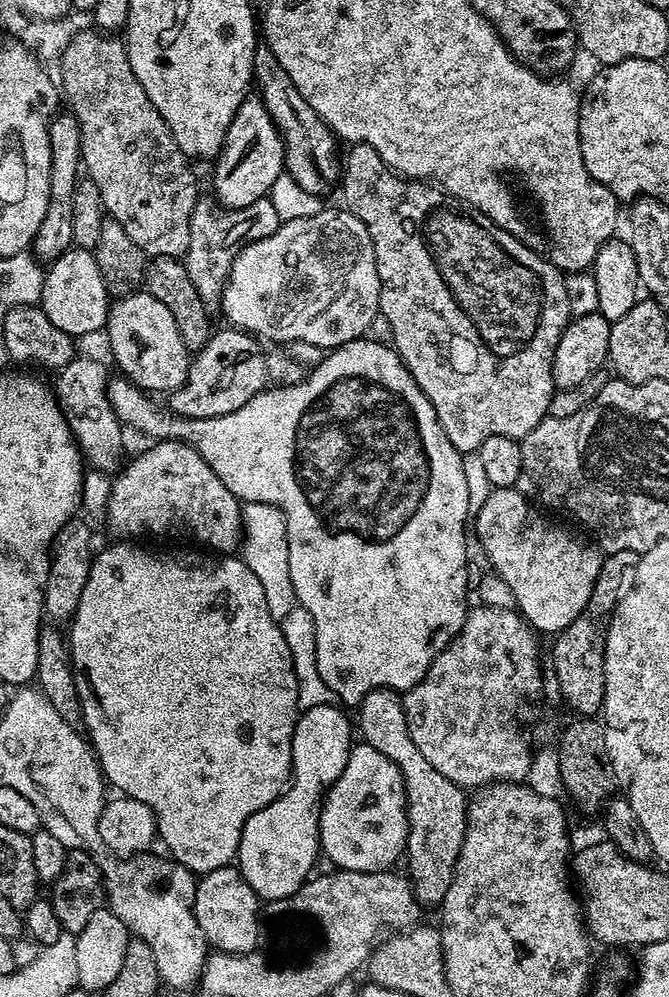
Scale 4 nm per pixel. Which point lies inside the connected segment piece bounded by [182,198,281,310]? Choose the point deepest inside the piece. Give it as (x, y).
(217, 235)

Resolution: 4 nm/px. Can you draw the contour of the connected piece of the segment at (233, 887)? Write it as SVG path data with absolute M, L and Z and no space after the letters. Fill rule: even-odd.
M229 866L203 873L196 885L194 914L209 945L217 952L241 956L256 949L262 939L262 901L242 878L239 867Z

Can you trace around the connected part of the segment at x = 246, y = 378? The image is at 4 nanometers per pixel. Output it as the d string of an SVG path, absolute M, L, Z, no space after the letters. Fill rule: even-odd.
M231 326L213 331L206 346L191 357L186 382L177 392L171 393L170 407L177 416L191 420L198 418L218 418L230 414L250 398L263 392L268 379L268 358L261 341L257 337Z

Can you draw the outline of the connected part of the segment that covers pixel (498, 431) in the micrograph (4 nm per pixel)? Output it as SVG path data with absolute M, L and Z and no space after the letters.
M353 144L347 149L346 155L342 160L342 189L344 188L344 204L343 207L350 214L354 214L354 218L358 218L366 226L366 230L370 234L370 242L374 242L374 262L378 266L378 282L380 283L380 310L379 315L382 320L388 323L388 332L392 335L390 339L391 347L396 349L397 354L402 358L402 362L406 366L406 370L410 370L410 374L414 378L414 382L418 382L418 386L422 390L422 394L426 394L426 398L430 398L430 406L434 406L434 414L438 418L438 422L442 426L442 430L446 430L446 438L450 438L452 445L456 447L461 454L467 454L475 452L476 449L482 446L482 442L486 442L486 438L494 438L495 436L505 436L511 440L523 441L526 434L530 434L530 430L534 430L534 426L538 426L538 422L542 422L545 416L548 415L548 407L550 406L550 398L554 391L554 385L552 383L552 367L554 366L554 350L558 350L558 342L562 338L562 334L566 330L566 326L570 323L570 313L568 311L568 303L566 302L566 286L564 285L565 273L560 269L555 268L550 261L545 260L543 256L538 255L534 250L530 250L530 246L526 246L518 238L514 238L514 234L510 234L506 230L502 230L502 226L498 226L490 218L486 218L486 214L482 214L477 208L471 208L468 218L464 216L464 226L474 226L474 230L478 230L478 246L494 246L490 248L490 256L492 256L492 250L494 250L494 260L492 266L496 266L496 272L500 274L500 266L506 266L508 264L508 274L510 276L526 276L528 268L540 272L542 280L544 280L544 290L546 290L546 296L536 296L536 316L534 316L534 326L532 326L532 332L526 336L526 338L512 338L512 340L490 340L484 336L484 346L480 350L480 342L476 338L476 334L472 332L470 324L464 322L464 316L458 314L458 308L454 306L454 302L450 300L448 292L444 290L436 270L432 268L432 262L430 262L430 250L432 250L432 236L430 236L430 212L434 206L438 204L450 204L450 196L447 192L441 190L435 183L421 182L419 180L409 180L395 172L388 167L386 163L369 144Z

